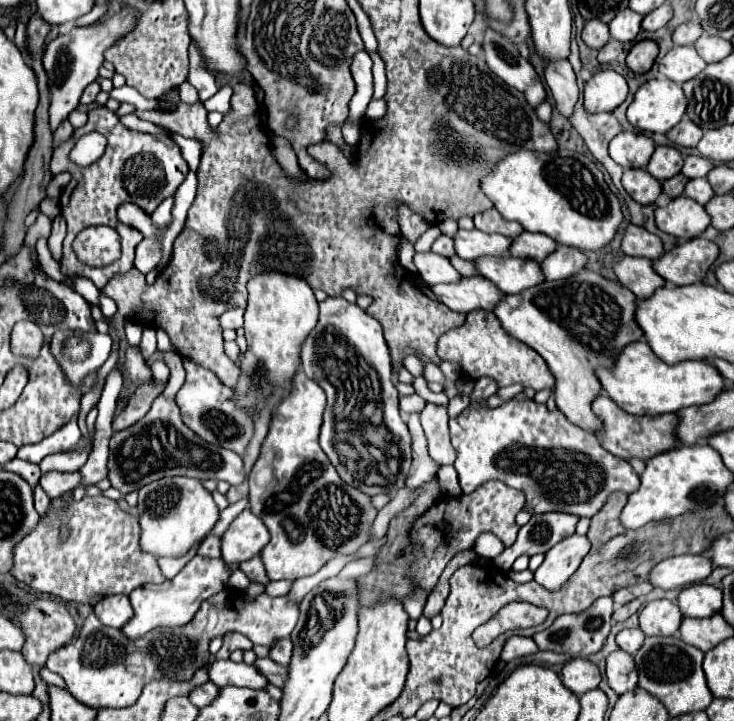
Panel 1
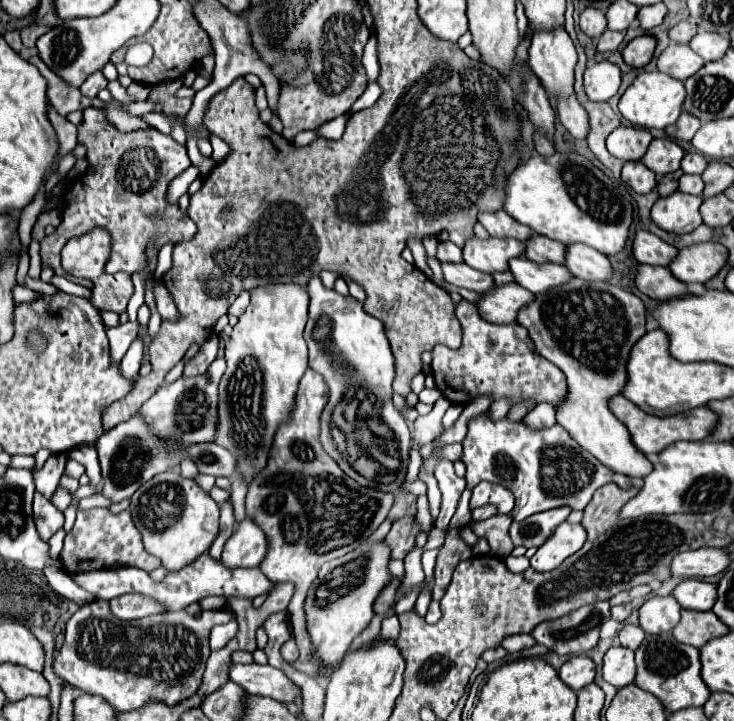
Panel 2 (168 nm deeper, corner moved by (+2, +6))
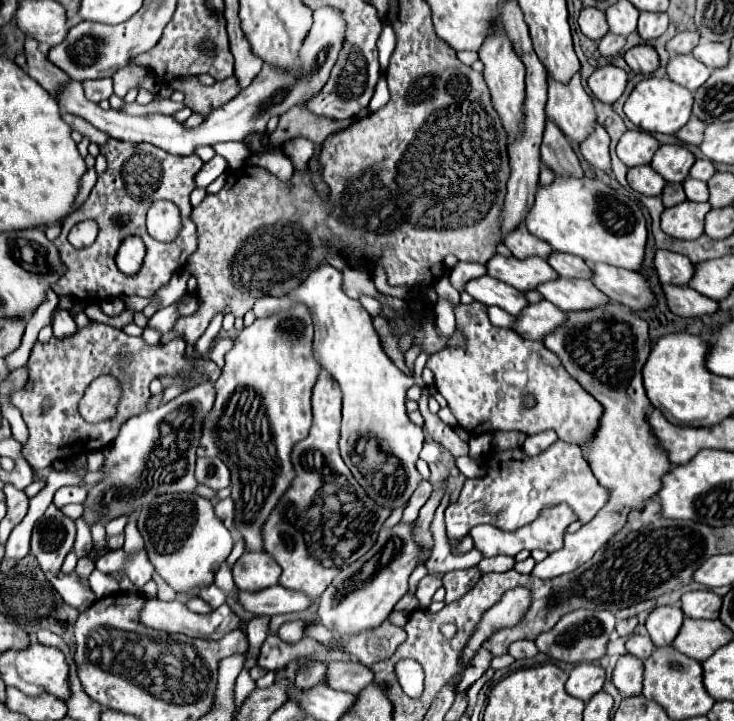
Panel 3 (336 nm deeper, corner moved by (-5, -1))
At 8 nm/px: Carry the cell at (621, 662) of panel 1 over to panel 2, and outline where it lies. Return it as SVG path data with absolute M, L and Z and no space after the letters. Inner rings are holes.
M611 646L603 658L603 678L615 688L623 688L633 682L635 662L633 650L625 646Z

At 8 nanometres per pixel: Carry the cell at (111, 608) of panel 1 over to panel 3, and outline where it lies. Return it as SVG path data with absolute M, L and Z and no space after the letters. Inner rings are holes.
M148 599L144 609L142 609L140 619L146 627L166 631L166 633L182 633L182 635L188 635L188 637L194 637L194 639L206 639L206 641L218 641L226 633L240 627L240 617L236 613L232 613L232 609L228 605L222 605L222 607L218 607L216 611L212 611L208 615L200 615L200 613L188 611L186 605L178 599L170 601L170 603L160 601L160 599Z

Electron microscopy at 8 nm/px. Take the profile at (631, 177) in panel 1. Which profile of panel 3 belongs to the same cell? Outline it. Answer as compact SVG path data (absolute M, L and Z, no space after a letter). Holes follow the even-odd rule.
M650 165L630 167L628 169L628 183L634 191L638 191L642 195L660 195L666 185L662 175L656 175L656 171Z

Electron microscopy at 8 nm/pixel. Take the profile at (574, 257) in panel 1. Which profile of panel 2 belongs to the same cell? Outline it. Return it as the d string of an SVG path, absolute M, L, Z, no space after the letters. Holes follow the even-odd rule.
M569 244L565 252L565 268L577 278L583 280L609 280L611 278L611 264L605 254L585 246L585 244Z

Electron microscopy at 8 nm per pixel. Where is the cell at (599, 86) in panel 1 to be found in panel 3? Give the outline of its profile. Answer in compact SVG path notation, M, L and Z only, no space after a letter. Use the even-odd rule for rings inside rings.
M604 65L598 67L590 79L588 79L588 87L592 89L592 93L604 101L604 103L614 103L626 89L626 71L618 69L614 65Z

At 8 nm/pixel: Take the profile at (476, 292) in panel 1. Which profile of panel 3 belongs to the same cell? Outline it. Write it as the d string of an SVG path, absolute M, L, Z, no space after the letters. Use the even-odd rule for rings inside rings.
M540 301L536 305L528 305L520 317L516 317L516 329L522 337L542 341L546 335L554 333L560 325L566 323L564 311L560 311L550 301Z

